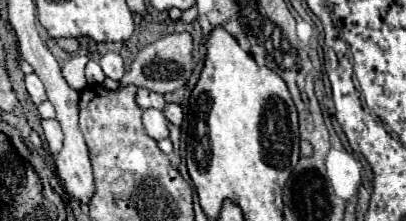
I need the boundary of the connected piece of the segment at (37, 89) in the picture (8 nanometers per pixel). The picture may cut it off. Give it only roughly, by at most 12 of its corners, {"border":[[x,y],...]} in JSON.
{"border":[[37,74],[25,76],[25,88],[33,104],[47,100]]}

